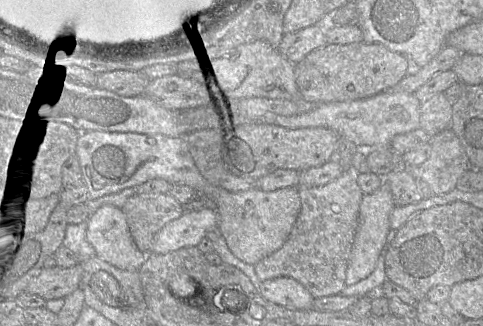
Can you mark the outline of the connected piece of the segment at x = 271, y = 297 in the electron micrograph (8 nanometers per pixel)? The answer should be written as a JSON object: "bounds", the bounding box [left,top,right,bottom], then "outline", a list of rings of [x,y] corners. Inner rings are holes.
{"bounds":[258,277,314,310],"outline":[[[278,277],[260,283],[258,292],[267,301],[295,310],[313,308],[314,297],[291,277]]]}

